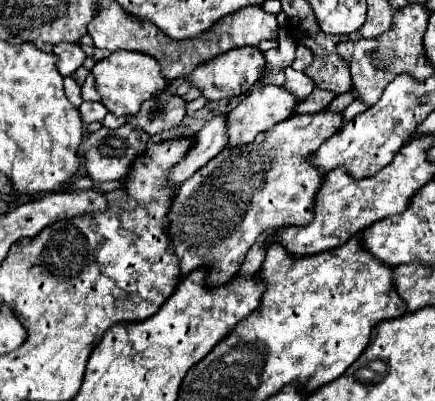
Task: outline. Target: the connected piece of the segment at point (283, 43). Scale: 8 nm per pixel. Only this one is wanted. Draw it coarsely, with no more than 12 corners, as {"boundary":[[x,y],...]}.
{"boundary":[[278,29],[278,47],[266,51],[272,67],[284,69],[294,61],[294,39]]}

